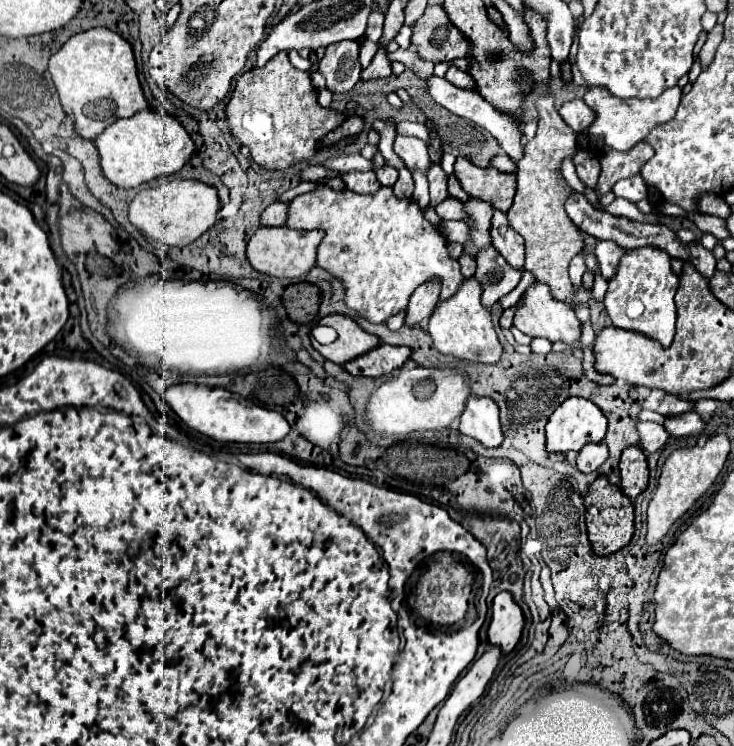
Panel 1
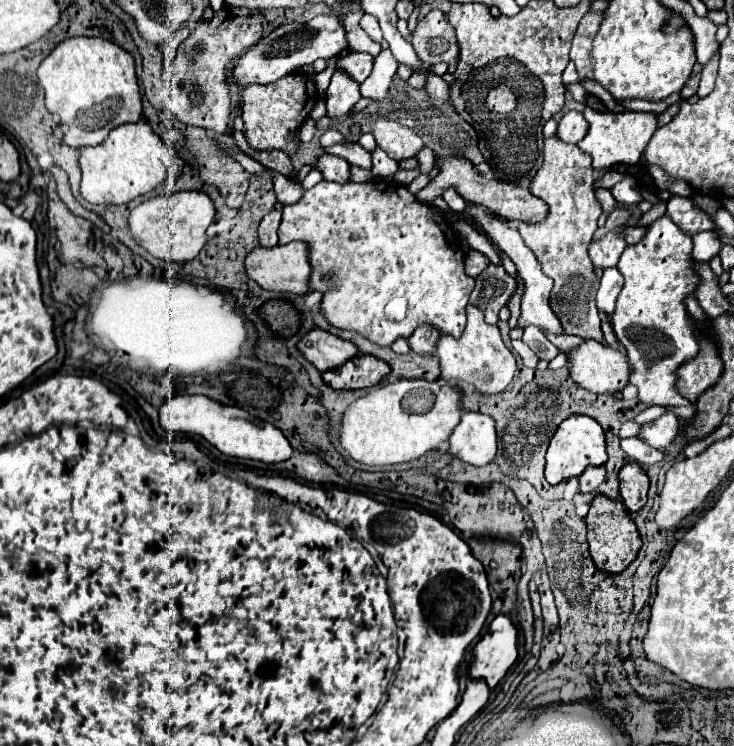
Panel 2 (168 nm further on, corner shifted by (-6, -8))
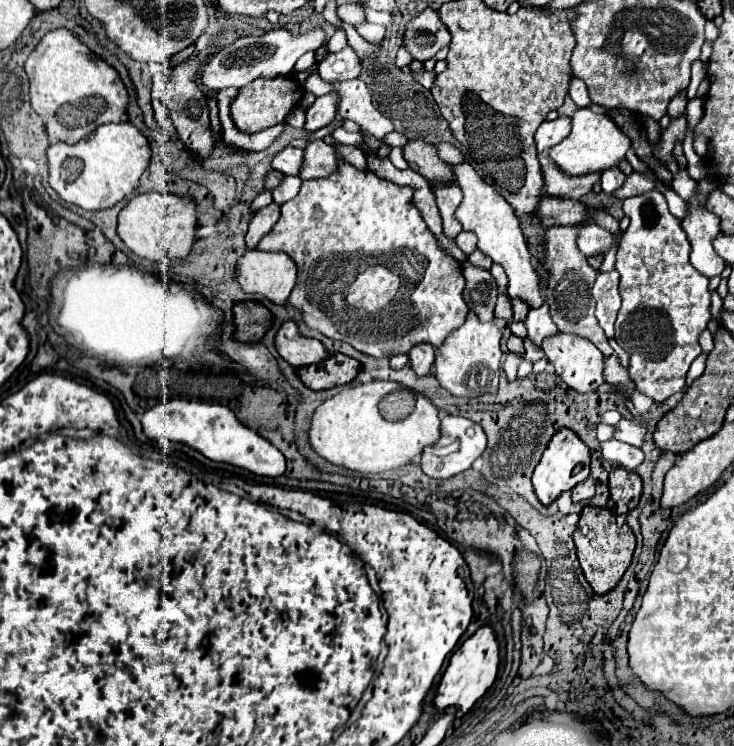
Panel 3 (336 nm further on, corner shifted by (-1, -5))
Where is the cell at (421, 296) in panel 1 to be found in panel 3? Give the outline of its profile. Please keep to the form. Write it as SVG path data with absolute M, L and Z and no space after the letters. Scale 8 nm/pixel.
M422 344L422 346L414 346L414 350L410 350L410 366L416 372L416 376L426 376L430 374L430 368L434 364L434 348L430 344Z

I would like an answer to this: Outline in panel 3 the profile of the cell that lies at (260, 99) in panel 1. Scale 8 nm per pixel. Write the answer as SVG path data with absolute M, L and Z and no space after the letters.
M282 76L282 78L270 78L270 80L256 80L250 82L248 86L244 86L240 90L240 94L232 100L230 104L230 118L234 122L234 126L240 132L246 134L254 134L260 130L266 130L270 126L276 126L280 122L284 122L284 118L288 116L288 112L300 104L304 90L302 86L298 86L298 82L292 76Z

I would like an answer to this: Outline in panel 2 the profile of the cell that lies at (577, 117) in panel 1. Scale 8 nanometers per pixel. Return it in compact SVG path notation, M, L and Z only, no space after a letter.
M567 111L561 117L559 127L557 127L559 137L565 143L579 143L587 135L587 129L589 129L589 123L583 117L583 113L579 113L579 111Z

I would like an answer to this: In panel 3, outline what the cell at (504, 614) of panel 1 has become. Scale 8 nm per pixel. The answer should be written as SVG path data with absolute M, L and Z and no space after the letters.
M482 626L482 628L476 630L474 636L470 636L452 654L446 672L442 674L442 680L440 680L440 684L436 688L434 698L432 698L438 716L442 716L452 706L456 706L454 718L464 716L474 706L474 702L478 698L482 698L488 692L488 688L494 684L496 674L498 674L498 666L500 666L500 646L498 646L498 640L496 640L494 630L490 626Z

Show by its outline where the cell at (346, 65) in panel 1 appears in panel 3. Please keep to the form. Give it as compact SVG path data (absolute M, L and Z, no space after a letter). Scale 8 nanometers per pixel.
M328 94L326 98L316 98L316 102L306 110L306 124L302 130L314 132L324 126L328 126L336 116L334 110L334 94Z

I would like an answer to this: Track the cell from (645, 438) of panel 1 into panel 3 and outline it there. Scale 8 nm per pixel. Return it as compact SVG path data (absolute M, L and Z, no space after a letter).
M614 440L602 442L600 452L602 452L604 460L608 460L614 466L620 466L628 472L634 472L636 466L640 466L642 460L644 460L644 454L642 454L640 448L624 444L624 442L614 442Z

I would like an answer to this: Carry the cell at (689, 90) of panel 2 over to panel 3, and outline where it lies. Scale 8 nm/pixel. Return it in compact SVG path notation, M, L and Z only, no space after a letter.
M678 94L676 98L672 98L670 106L668 106L668 116L670 118L678 118L678 116L684 116L686 114L686 104L688 104L688 98L686 94Z

